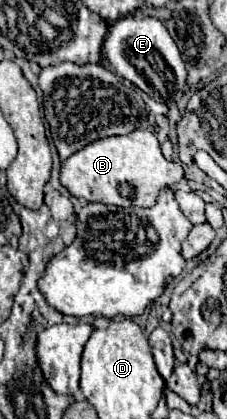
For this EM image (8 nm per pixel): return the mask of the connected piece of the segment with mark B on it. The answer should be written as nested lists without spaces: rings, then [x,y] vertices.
[[[135,129],[129,135],[105,137],[85,145],[61,165],[61,185],[75,197],[91,203],[107,203],[127,207],[127,185],[131,203],[137,207],[153,207],[161,187],[169,187],[184,178],[181,164],[165,161],[157,135],[149,129]]]

